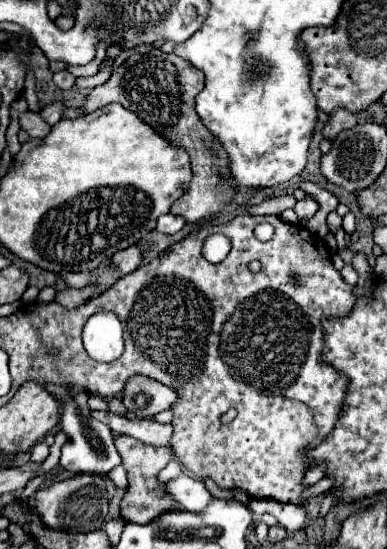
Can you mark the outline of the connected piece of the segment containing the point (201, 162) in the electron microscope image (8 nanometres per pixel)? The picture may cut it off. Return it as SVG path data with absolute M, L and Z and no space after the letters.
M153 48L147 54L131 54L119 68L113 70L105 84L93 88L81 104L81 112L91 114L101 106L119 102L121 106L135 112L143 122L153 126L165 140L179 144L189 152L193 180L185 196L181 196L171 206L171 214L183 216L187 222L197 222L209 214L219 212L223 206L229 206L237 194L229 174L229 156L195 112L195 96L201 92L201 88L203 74L197 68L175 54L163 54L161 50Z

